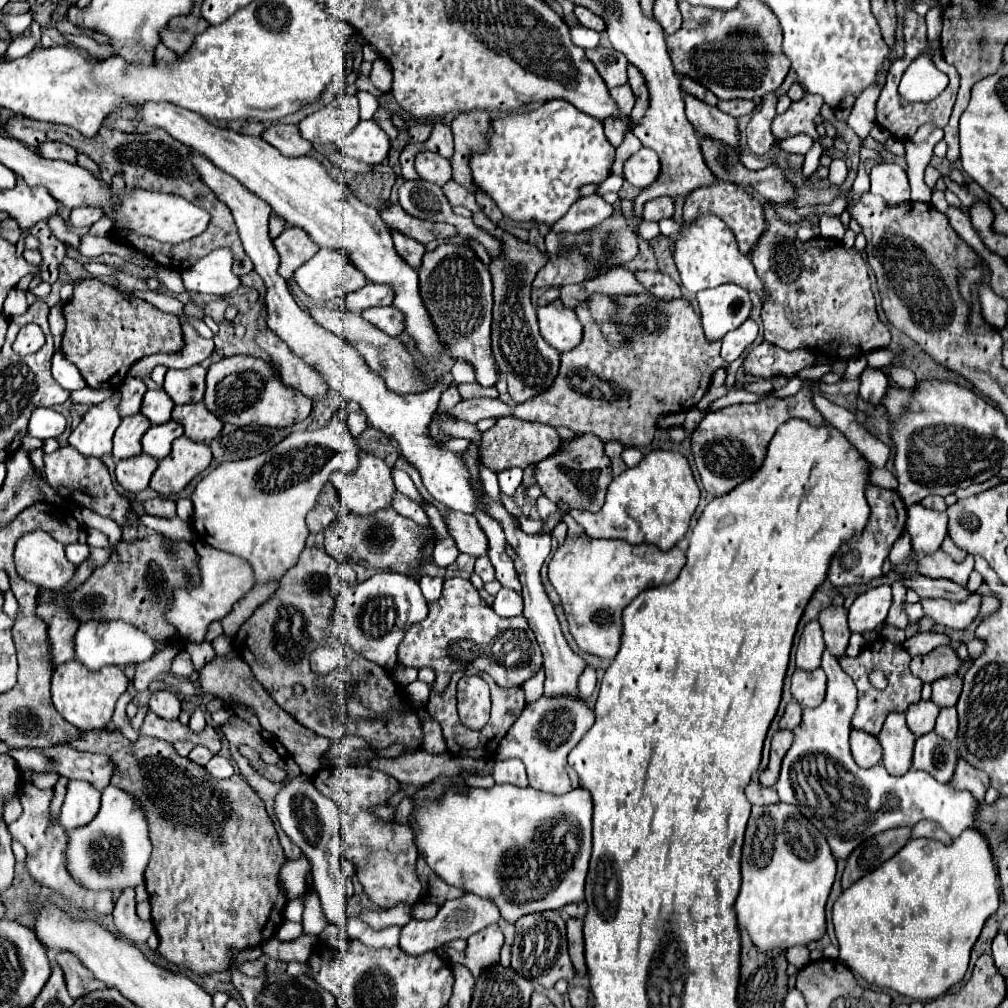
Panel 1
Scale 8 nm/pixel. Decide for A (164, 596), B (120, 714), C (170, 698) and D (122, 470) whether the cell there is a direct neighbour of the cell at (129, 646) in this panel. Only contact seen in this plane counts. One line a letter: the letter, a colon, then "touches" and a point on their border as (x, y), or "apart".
A: touches (129, 624)
B: apart
C: apart
D: apart

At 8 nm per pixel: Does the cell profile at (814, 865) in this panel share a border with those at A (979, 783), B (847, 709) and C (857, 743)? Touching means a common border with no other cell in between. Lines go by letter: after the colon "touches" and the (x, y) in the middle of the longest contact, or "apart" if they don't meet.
A: apart
B: touches (814, 825)
C: apart

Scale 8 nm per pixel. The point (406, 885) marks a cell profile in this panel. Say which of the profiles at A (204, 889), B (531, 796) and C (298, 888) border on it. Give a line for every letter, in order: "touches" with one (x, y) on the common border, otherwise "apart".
A: apart
B: touches (414, 837)
C: apart

